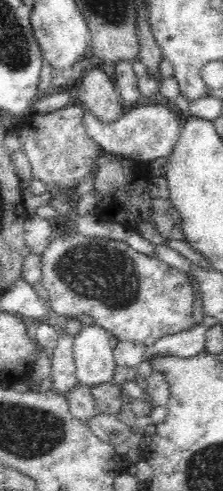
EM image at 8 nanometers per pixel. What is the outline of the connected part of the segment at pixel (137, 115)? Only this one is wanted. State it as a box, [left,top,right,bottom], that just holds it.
[84,105,180,162]

